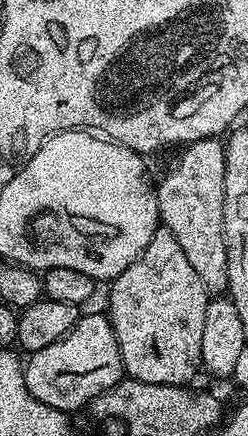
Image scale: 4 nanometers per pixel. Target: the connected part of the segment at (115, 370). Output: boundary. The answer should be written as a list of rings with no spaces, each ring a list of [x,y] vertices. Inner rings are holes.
[[[102,311],[80,315],[79,321],[53,346],[45,346],[45,350],[37,350],[26,357],[23,377],[25,386],[37,402],[45,402],[45,406],[56,408],[68,414],[75,414],[78,408],[86,409],[91,401],[96,400],[105,390],[109,390],[124,379],[123,363],[117,346],[117,338],[113,334],[110,319]]]

